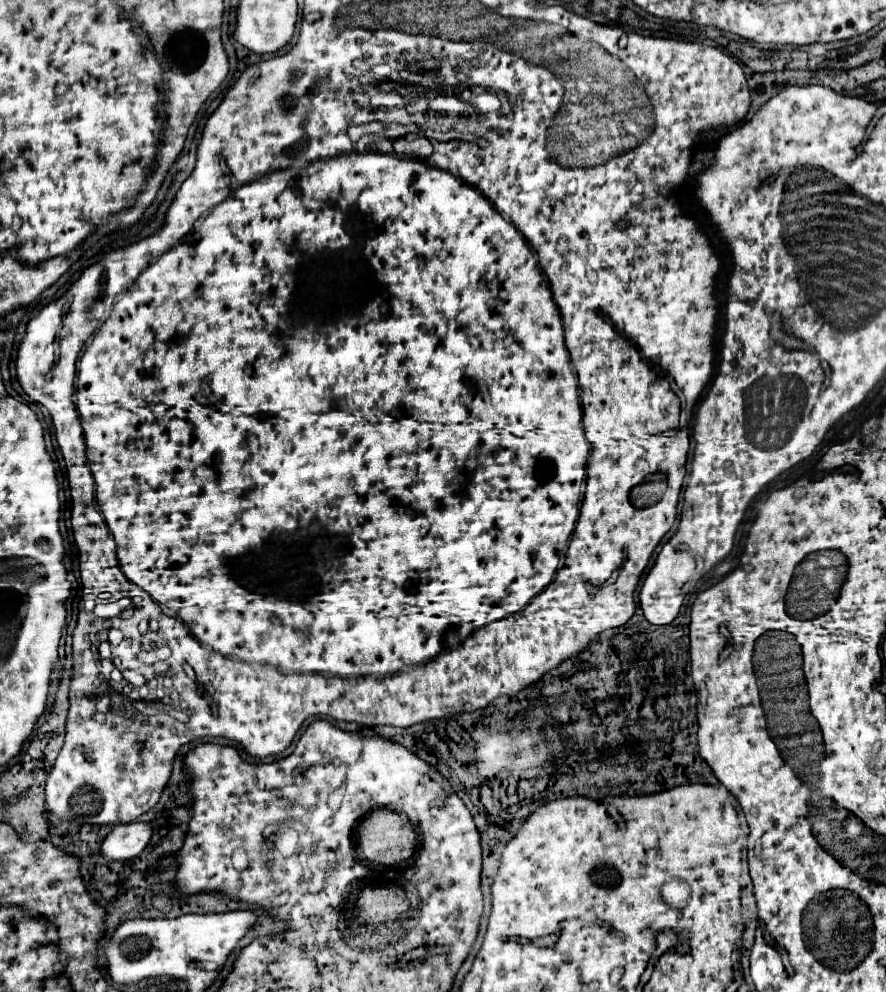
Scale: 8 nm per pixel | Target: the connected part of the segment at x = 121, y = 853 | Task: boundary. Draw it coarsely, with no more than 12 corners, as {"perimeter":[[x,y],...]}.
{"perimeter":[[151,823],[117,825],[101,853],[109,861],[137,857],[151,841]]}

